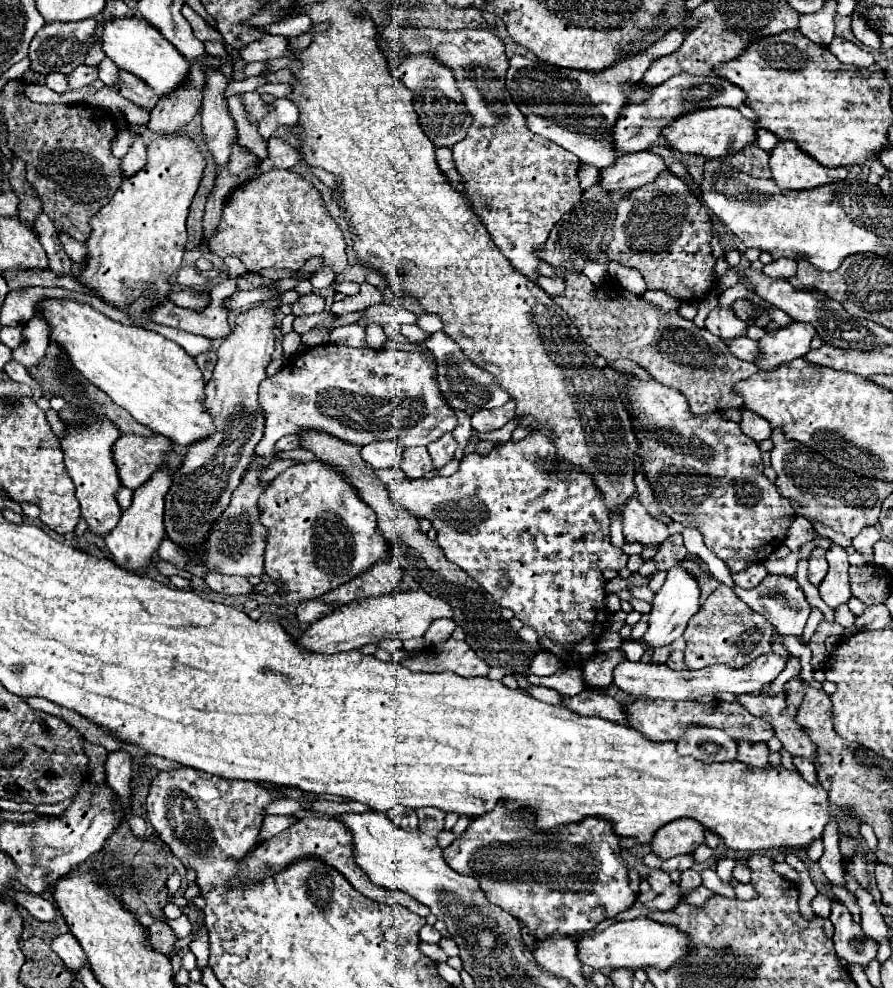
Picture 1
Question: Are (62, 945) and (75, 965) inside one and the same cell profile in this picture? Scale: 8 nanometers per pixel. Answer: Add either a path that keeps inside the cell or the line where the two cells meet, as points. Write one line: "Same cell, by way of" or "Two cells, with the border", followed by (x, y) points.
Same cell, by way of (68, 953)

